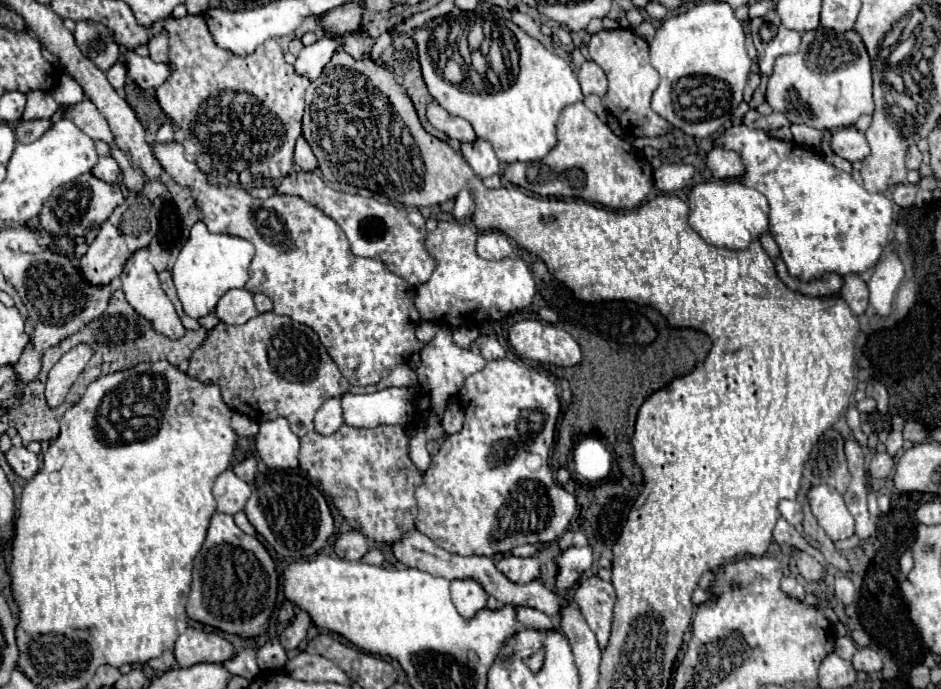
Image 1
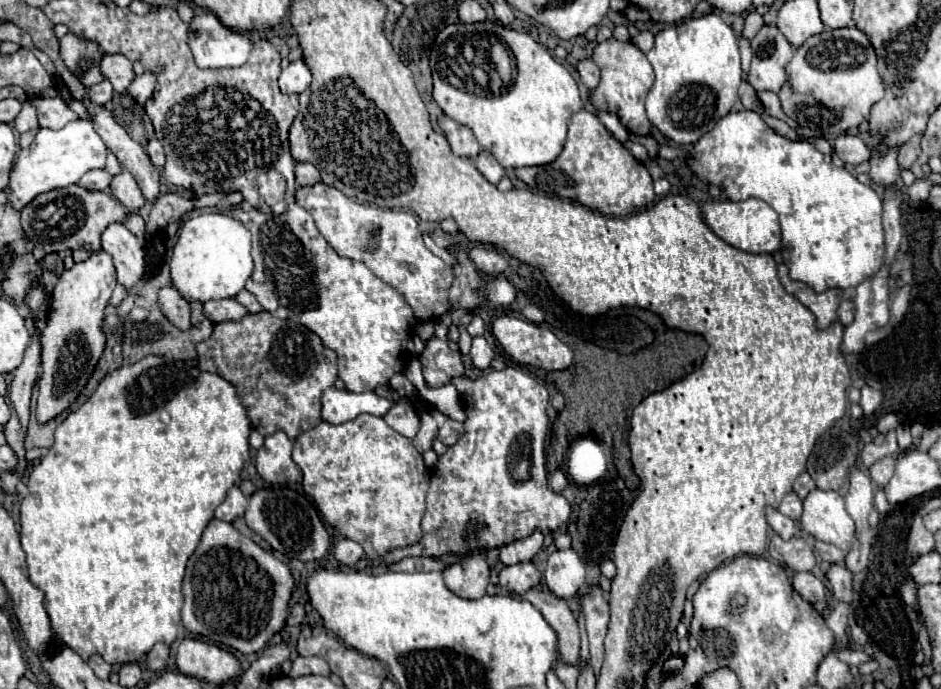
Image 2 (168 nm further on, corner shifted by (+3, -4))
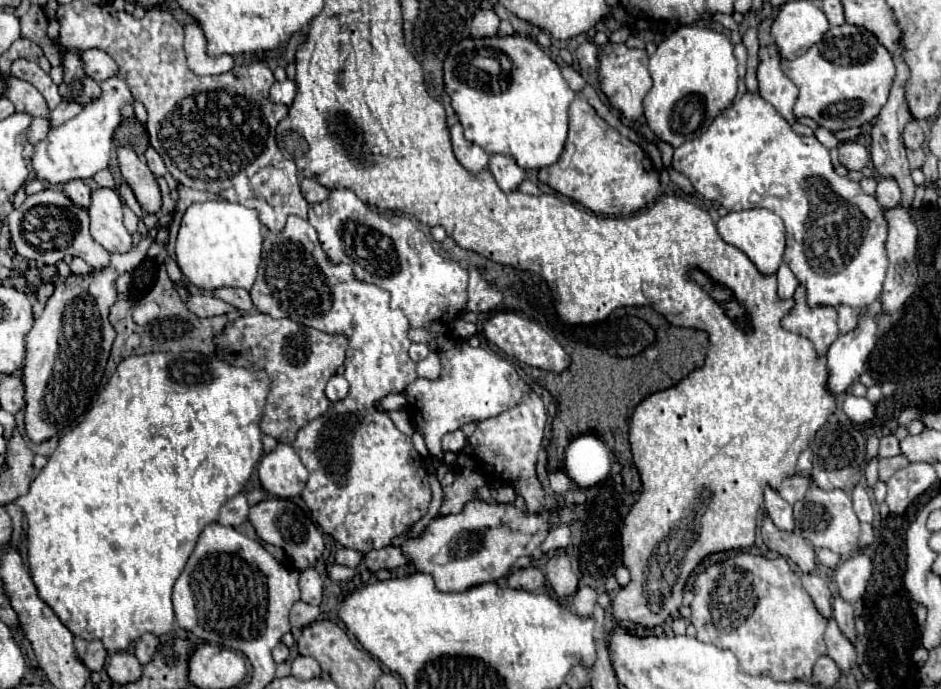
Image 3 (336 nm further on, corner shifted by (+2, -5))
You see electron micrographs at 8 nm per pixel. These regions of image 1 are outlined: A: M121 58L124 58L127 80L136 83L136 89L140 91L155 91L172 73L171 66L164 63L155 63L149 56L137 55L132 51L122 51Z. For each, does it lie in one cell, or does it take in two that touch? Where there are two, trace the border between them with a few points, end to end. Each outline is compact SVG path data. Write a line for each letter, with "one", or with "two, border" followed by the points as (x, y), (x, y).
A: one

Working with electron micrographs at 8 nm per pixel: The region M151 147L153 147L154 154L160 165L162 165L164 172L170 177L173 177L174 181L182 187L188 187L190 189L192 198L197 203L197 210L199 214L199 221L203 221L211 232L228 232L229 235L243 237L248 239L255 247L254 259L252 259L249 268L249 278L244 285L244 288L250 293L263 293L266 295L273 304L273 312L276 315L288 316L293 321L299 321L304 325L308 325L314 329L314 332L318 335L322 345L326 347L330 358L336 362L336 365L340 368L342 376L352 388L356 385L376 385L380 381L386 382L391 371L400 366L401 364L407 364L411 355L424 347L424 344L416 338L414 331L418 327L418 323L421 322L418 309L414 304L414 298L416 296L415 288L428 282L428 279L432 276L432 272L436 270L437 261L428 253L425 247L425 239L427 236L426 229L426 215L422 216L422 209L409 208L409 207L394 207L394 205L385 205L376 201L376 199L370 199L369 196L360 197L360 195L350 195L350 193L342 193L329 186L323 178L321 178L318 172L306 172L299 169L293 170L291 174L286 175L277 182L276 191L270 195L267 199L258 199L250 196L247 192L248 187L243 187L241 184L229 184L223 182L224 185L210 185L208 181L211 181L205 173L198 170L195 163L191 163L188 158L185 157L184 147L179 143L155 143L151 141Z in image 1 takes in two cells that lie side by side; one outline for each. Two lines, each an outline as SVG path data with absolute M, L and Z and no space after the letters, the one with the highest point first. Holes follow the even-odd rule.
M151 141L151 147L164 172L173 177L178 185L190 189L197 203L199 221L203 221L209 231L228 232L229 235L248 239L254 245L254 259L244 288L252 294L263 293L270 298L276 315L291 317L293 321L314 329L352 388L356 385L376 385L382 379L386 382L396 366L407 364L411 355L424 347L414 335L421 322L414 304L415 288L404 278L394 275L381 261L353 255L346 234L331 217L298 196L274 192L267 199L255 199L247 192L248 187L241 184L223 182L224 185L210 185L210 177L185 157L184 147L179 143L160 144Z
M295 169L275 185L275 193L298 196L331 217L346 234L353 255L381 261L394 275L404 278L412 288L428 282L432 272L436 270L437 261L425 247L426 215L422 216L422 209L398 205L394 207L370 199L369 196L342 193L329 186L318 172Z

